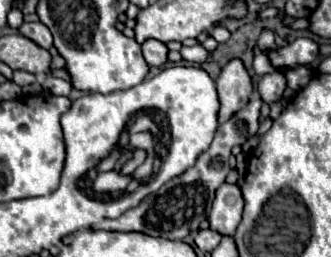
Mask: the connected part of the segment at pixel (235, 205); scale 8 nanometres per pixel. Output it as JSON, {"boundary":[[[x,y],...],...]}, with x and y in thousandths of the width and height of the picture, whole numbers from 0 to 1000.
{"boundary":[[[677,708],[653,739],[653,770],[640,794],[640,825],[628,840],[634,887],[665,911],[707,911],[737,809],[737,763],[719,716]]]}

